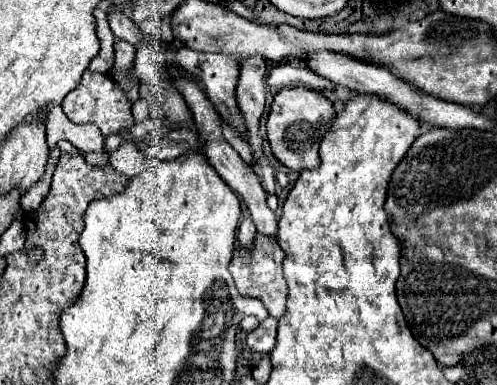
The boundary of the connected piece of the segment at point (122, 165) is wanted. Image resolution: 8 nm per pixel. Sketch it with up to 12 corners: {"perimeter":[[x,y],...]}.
{"perimeter":[[122,143],[110,153],[128,179],[148,167],[148,159],[134,143]]}

